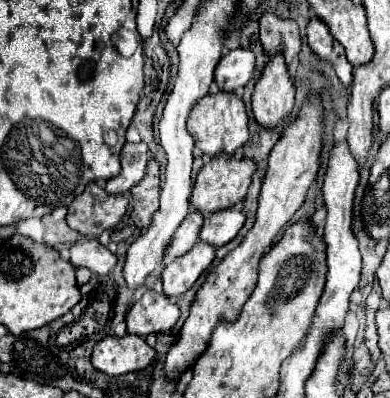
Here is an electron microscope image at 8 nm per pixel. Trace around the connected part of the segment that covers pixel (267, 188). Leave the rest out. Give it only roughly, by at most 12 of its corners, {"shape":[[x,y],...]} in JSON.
{"shape":[[320,100],[304,102],[268,158],[254,226],[208,274],[164,372],[172,382],[238,320],[260,258],[320,166]]}

